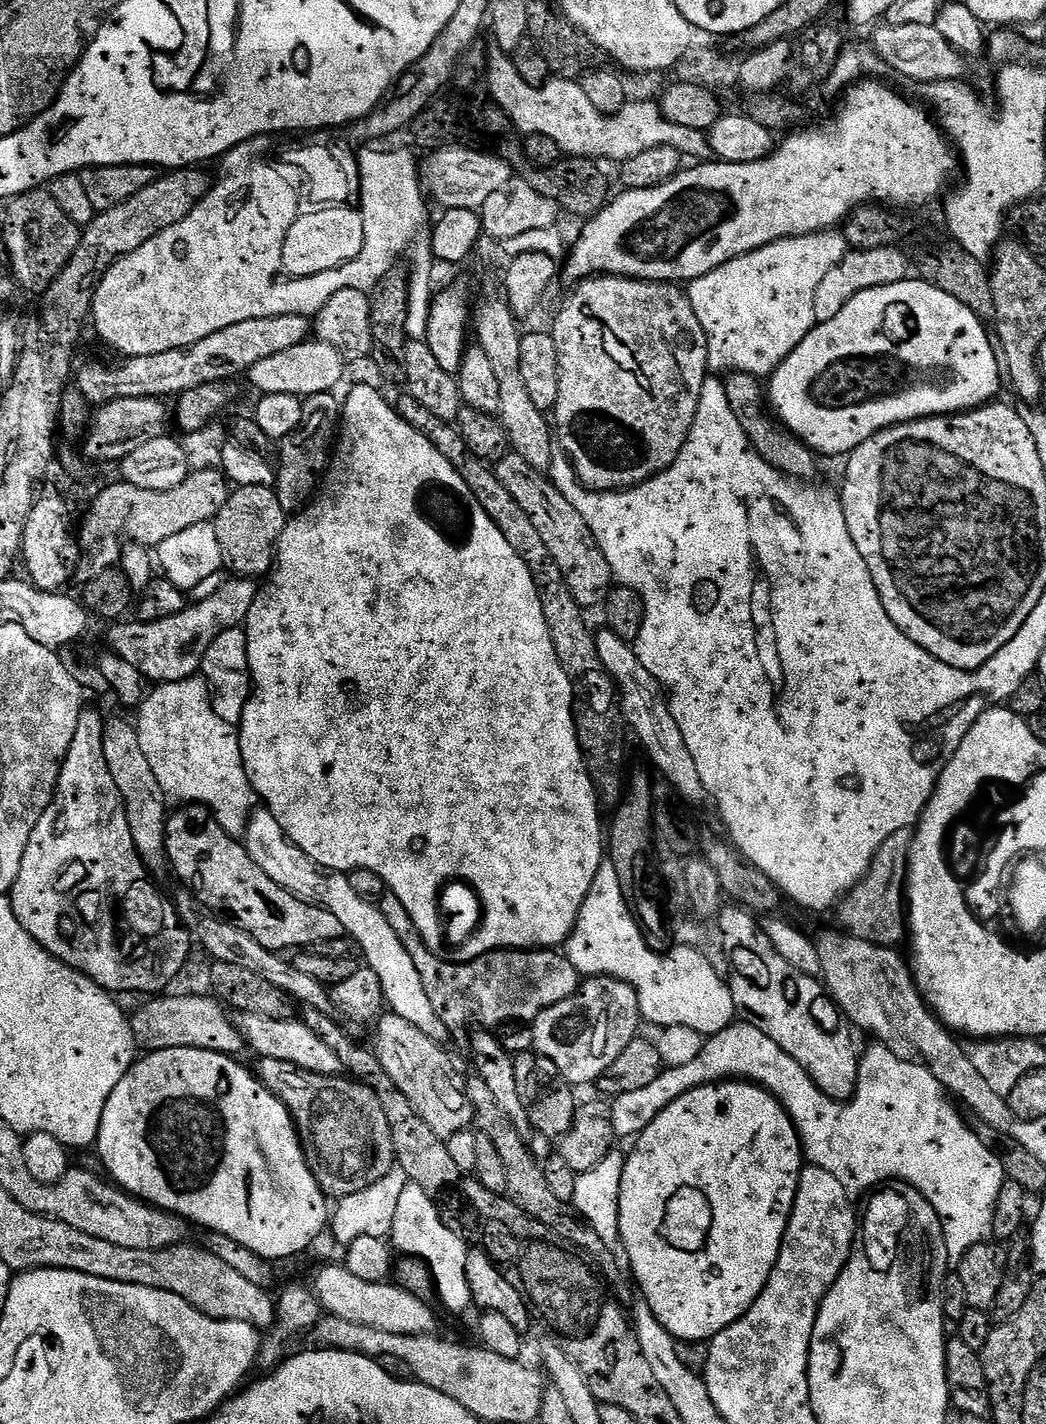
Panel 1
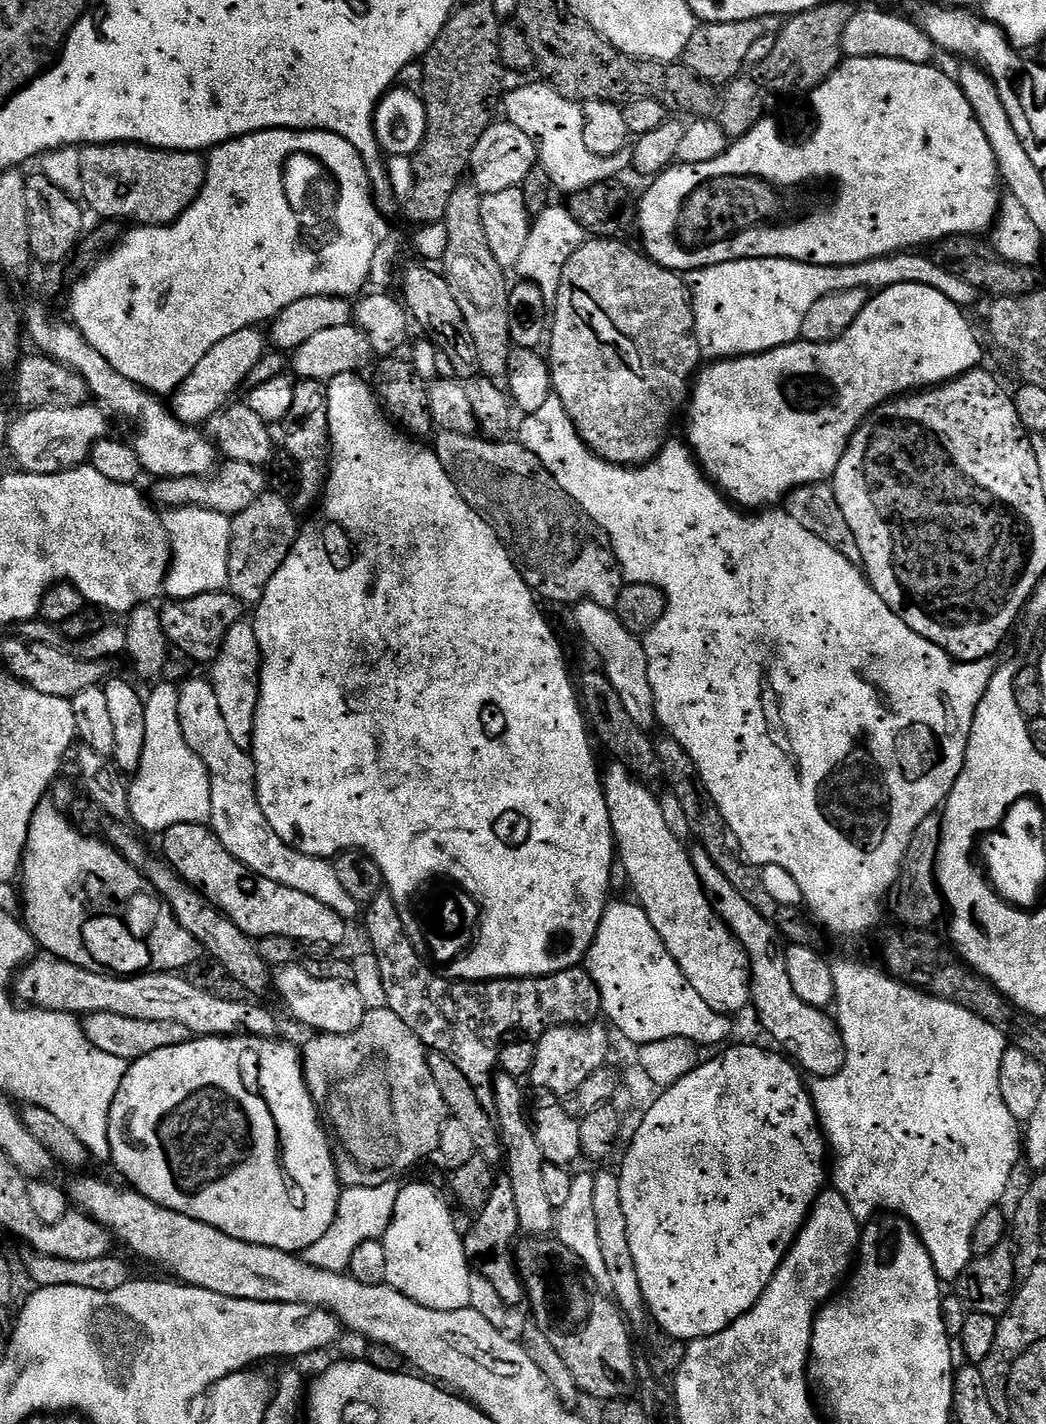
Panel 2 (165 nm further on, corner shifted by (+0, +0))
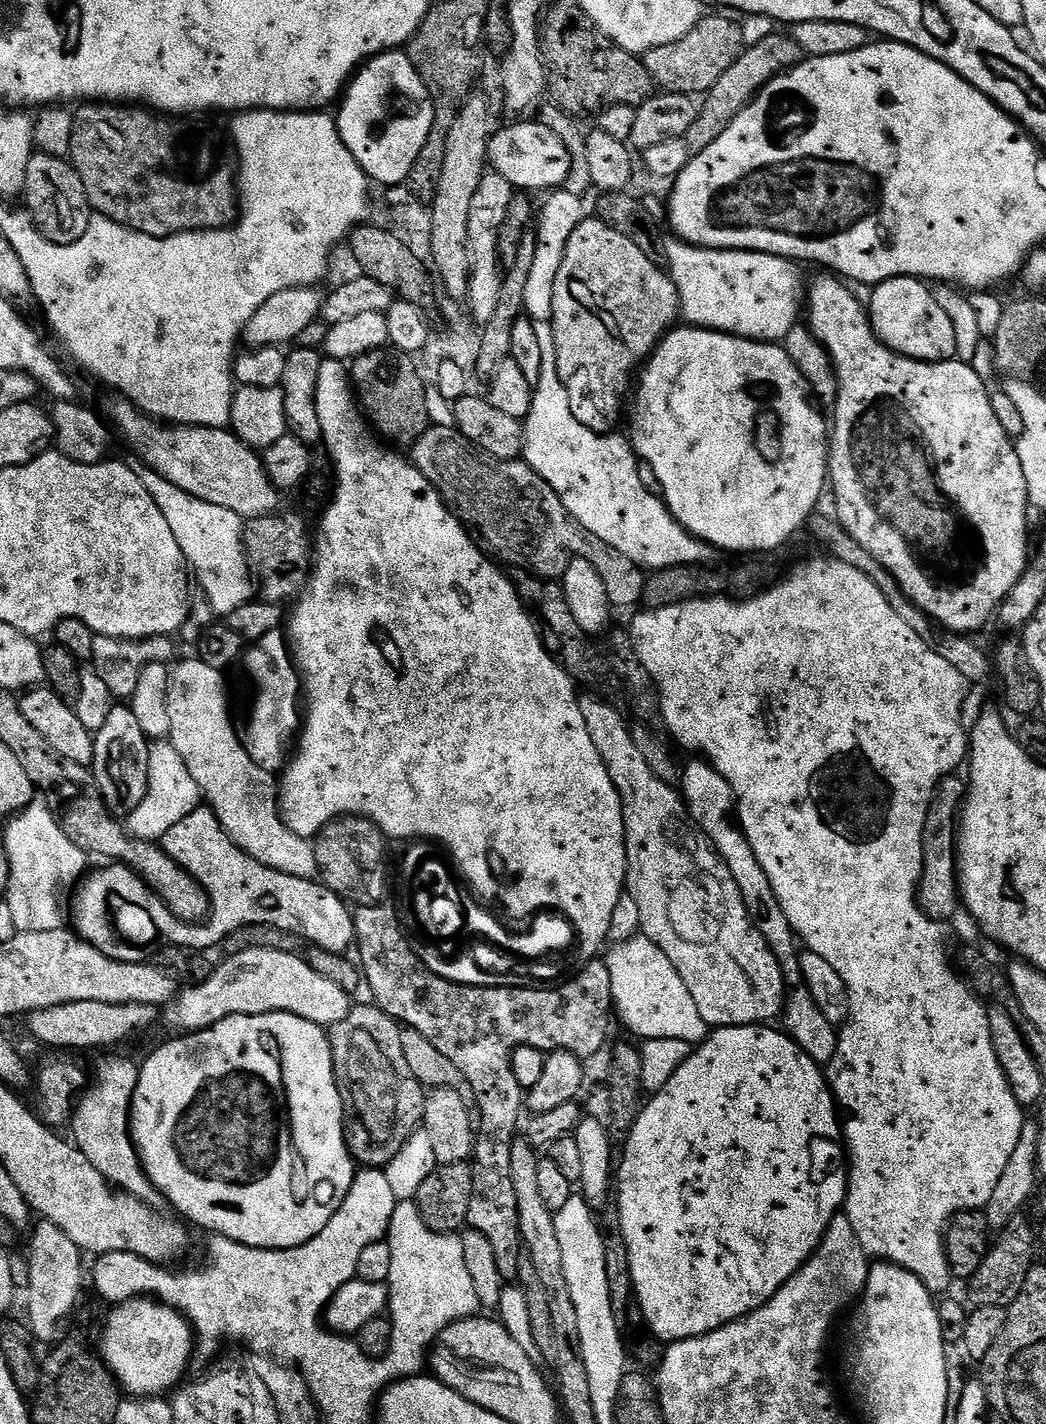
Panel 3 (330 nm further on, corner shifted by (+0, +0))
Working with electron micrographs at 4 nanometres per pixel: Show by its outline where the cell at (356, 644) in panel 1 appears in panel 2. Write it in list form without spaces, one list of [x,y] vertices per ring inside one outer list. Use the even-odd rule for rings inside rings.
[[[347,372],[346,374],[338,374],[332,380],[327,381],[328,405],[330,406],[330,434],[328,435],[330,441],[330,471],[328,473],[328,484],[324,488],[322,503],[315,513],[317,516],[305,528],[303,525],[299,529],[286,562],[282,562],[282,570],[278,570],[278,574],[271,579],[270,586],[266,588],[266,594],[254,608],[254,612],[256,612],[254,627],[260,647],[262,667],[260,669],[260,698],[254,718],[254,734],[252,735],[250,755],[256,764],[256,793],[260,799],[262,814],[266,814],[266,822],[270,822],[272,832],[278,834],[278,838],[282,838],[282,842],[286,842],[294,850],[298,850],[307,856],[335,858],[341,852],[353,850],[359,850],[364,855],[369,856],[382,870],[387,891],[392,899],[401,906],[405,905],[401,907],[400,913],[404,921],[410,925],[411,931],[408,933],[410,942],[419,945],[424,950],[444,944],[444,938],[448,936],[448,924],[446,924],[444,916],[448,914],[448,898],[454,890],[454,886],[444,886],[444,890],[442,890],[440,880],[428,879],[430,874],[437,874],[442,870],[453,871],[453,876],[460,879],[460,883],[456,884],[456,896],[460,894],[463,888],[467,888],[468,895],[476,898],[477,907],[474,909],[474,914],[470,914],[468,912],[470,904],[466,904],[468,908],[464,908],[456,916],[456,928],[450,930],[450,936],[448,936],[456,944],[456,949],[454,954],[447,959],[444,968],[438,972],[440,976],[447,976],[449,980],[470,980],[473,982],[489,978],[513,980],[522,975],[549,976],[550,974],[565,972],[571,968],[581,967],[585,963],[591,944],[598,934],[599,923],[602,922],[604,910],[610,903],[610,870],[618,853],[612,838],[610,810],[606,806],[606,798],[604,797],[602,772],[599,767],[596,769],[596,756],[592,753],[593,741],[590,739],[590,729],[580,706],[577,685],[574,683],[573,677],[572,680],[568,677],[568,664],[564,661],[564,652],[560,649],[560,644],[556,641],[556,636],[552,633],[547,618],[540,613],[539,606],[541,607],[541,605],[538,603],[537,597],[522,578],[520,571],[516,569],[516,563],[512,561],[512,555],[508,553],[506,545],[501,542],[498,534],[477,512],[470,510],[470,506],[454,486],[450,474],[446,474],[442,462],[438,462],[435,451],[429,445],[427,448],[424,445],[426,443],[419,439],[405,434],[393,423],[382,407],[373,385],[369,381],[367,384],[362,377],[363,375]]]

